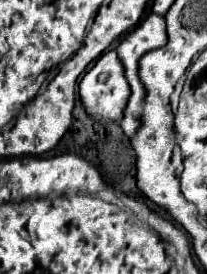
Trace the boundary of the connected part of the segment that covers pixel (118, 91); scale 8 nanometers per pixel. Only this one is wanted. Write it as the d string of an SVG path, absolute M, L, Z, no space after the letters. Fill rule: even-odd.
M108 50L104 52L98 62L82 76L80 84L78 84L78 94L80 94L80 102L86 108L86 112L90 114L90 118L94 118L100 124L108 124L108 122L120 122L124 116L124 108L128 104L128 96L130 96L130 86L128 80L124 76L124 66L116 54L116 50Z

